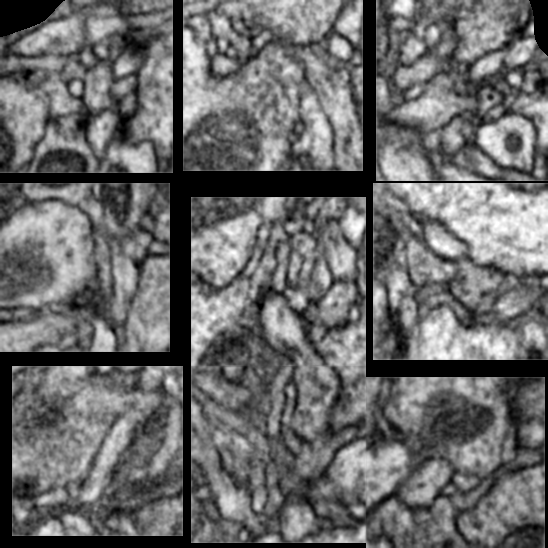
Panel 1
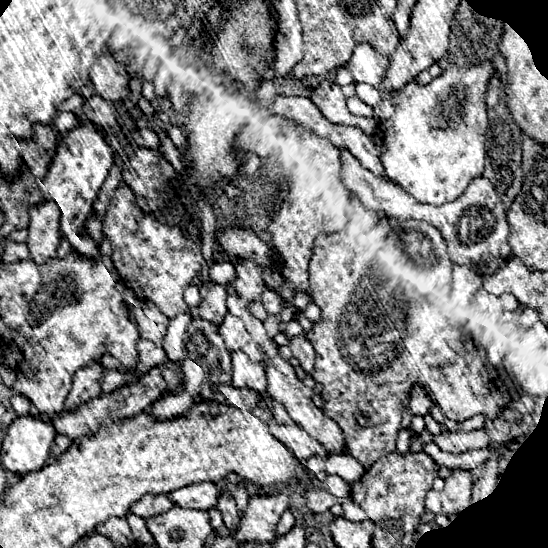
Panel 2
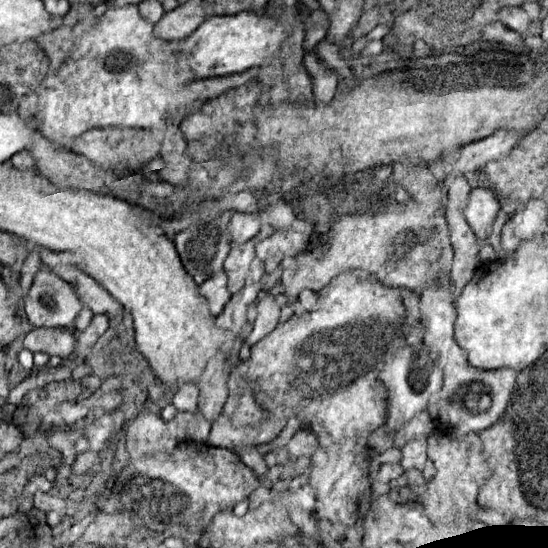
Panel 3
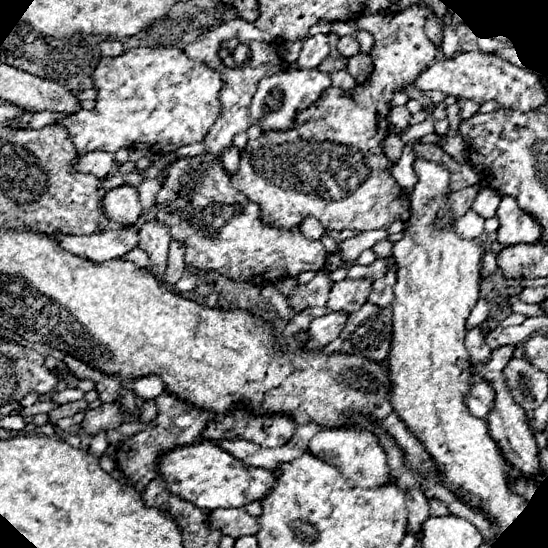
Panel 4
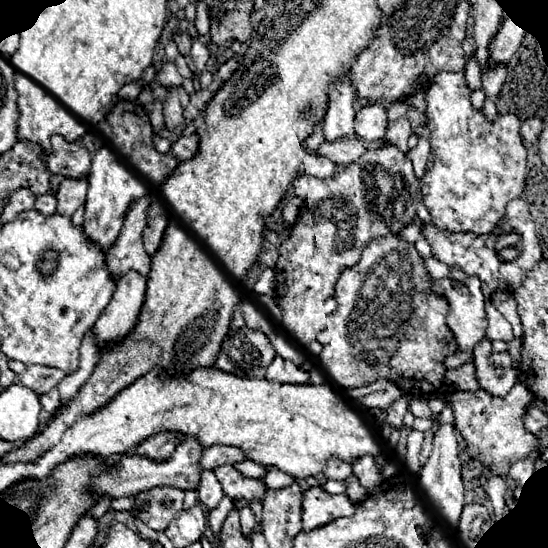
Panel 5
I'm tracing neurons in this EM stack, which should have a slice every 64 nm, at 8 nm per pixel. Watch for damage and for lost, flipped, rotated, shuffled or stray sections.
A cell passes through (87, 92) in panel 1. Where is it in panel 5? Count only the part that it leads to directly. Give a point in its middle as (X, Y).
(500, 328)

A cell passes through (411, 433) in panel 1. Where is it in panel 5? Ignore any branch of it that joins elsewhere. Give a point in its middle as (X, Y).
(51, 288)

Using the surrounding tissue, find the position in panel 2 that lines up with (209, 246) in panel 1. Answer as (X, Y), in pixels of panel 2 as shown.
(350, 264)

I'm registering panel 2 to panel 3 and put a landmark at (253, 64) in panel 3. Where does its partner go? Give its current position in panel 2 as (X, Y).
(98, 185)

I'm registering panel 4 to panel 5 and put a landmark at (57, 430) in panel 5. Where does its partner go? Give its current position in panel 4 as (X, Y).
(469, 499)

